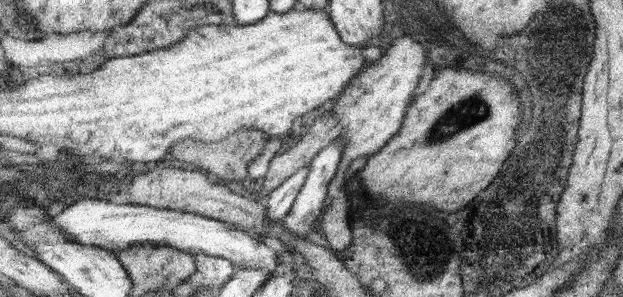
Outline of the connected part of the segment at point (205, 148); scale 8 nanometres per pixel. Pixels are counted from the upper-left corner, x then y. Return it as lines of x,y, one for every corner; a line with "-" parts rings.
246,127
212,143
204,143
192,138
182,140
170,147
170,153
182,162
188,162
196,169
208,172
212,177
216,176
219,181
235,180
249,185
248,166
252,164
254,158
260,156
260,152
266,148
266,142
270,138
271,136
262,130

